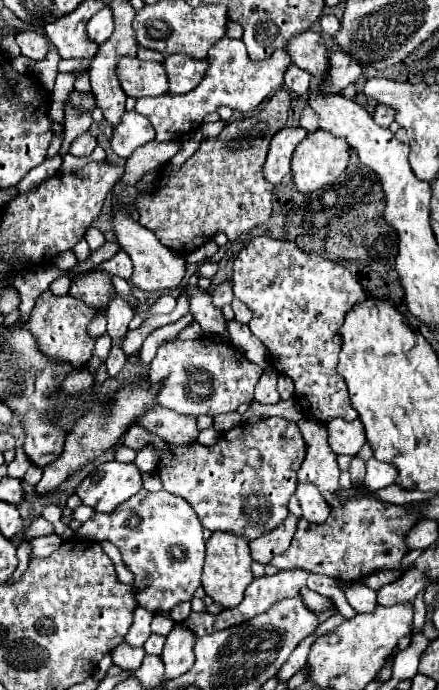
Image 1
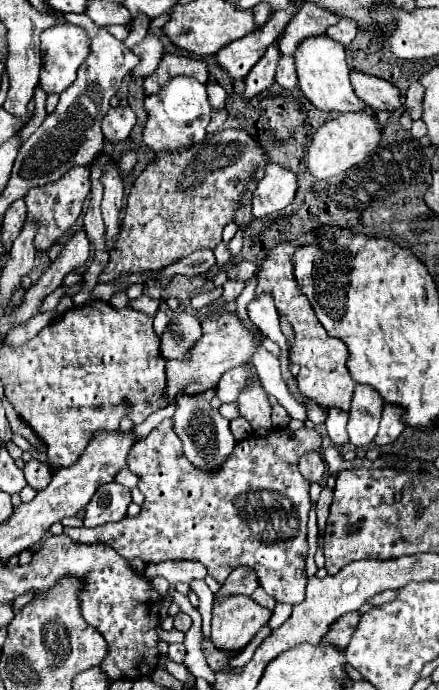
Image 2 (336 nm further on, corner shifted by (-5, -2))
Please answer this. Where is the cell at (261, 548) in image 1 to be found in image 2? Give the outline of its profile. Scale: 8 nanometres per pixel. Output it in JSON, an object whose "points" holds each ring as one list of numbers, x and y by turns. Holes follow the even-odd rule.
{"points":[[234,568,216,596,228,596,228,594,250,596,258,586,260,584,256,584,256,572,252,572,252,568]]}

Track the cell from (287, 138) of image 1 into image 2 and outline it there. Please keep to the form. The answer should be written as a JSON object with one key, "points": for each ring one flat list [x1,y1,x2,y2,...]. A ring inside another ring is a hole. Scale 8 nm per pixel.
{"points":[[268,164,252,196,252,214,260,218,286,208,294,200,296,190,298,190,296,172,280,164]]}

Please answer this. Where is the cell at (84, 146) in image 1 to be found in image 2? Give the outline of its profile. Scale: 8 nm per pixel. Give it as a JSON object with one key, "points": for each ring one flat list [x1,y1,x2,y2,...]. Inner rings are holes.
{"points":[[110,108,108,114,102,120,102,134,110,142,122,142,130,136,132,128,136,124,136,114,132,108]]}

